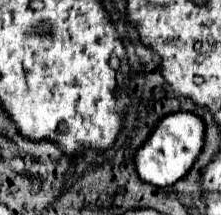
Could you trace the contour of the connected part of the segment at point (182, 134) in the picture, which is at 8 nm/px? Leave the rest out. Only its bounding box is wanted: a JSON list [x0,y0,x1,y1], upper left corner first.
[134,111,204,187]

